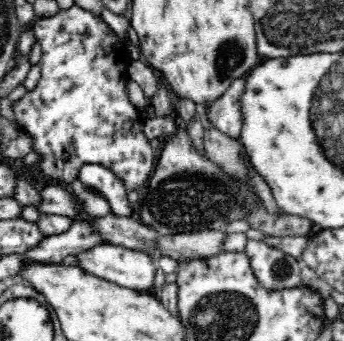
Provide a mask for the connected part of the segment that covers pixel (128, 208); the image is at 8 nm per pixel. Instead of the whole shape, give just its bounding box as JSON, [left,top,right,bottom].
[78,163,136,218]

